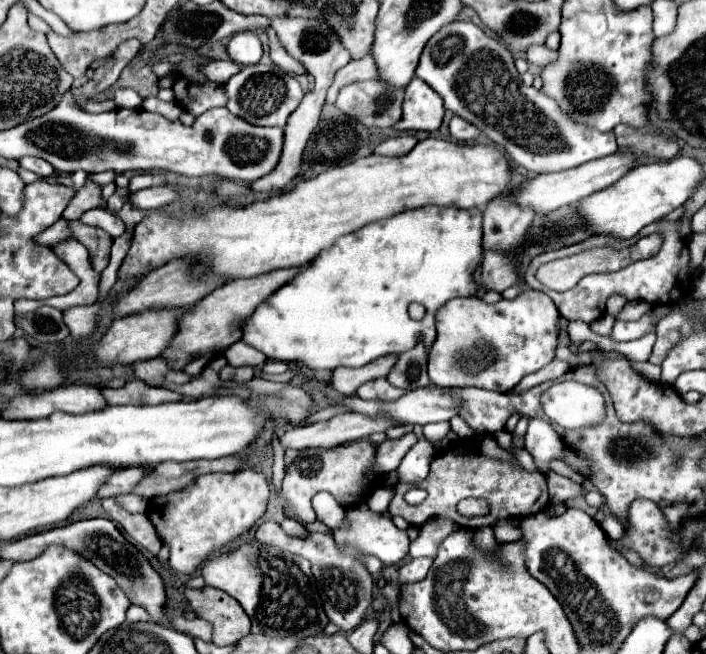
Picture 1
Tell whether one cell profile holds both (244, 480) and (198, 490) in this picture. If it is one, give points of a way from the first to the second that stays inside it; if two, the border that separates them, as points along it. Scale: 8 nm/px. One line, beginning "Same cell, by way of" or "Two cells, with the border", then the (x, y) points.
Same cell, by way of (222, 495)

